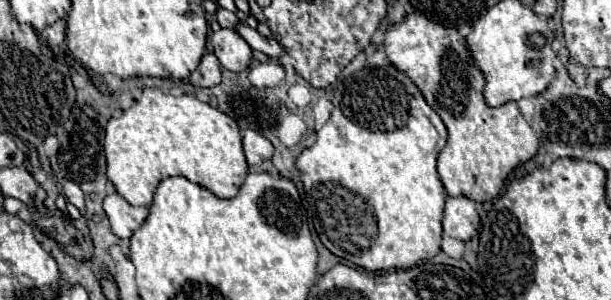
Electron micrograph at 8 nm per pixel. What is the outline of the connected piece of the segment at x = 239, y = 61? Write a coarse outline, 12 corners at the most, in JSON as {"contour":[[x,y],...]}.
{"contour":[[234,29],[212,35],[220,65],[240,73],[252,49]]}

